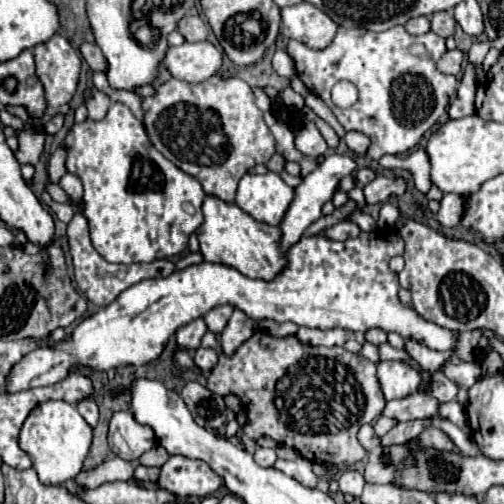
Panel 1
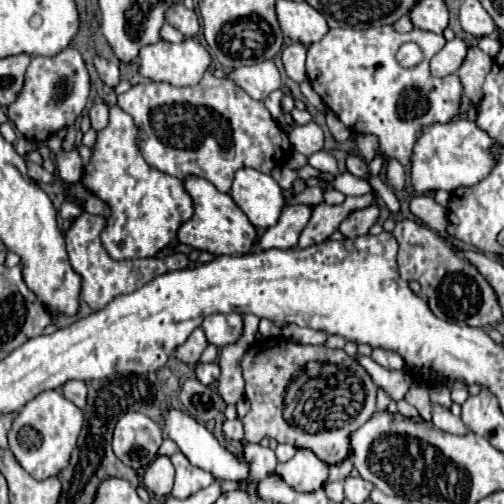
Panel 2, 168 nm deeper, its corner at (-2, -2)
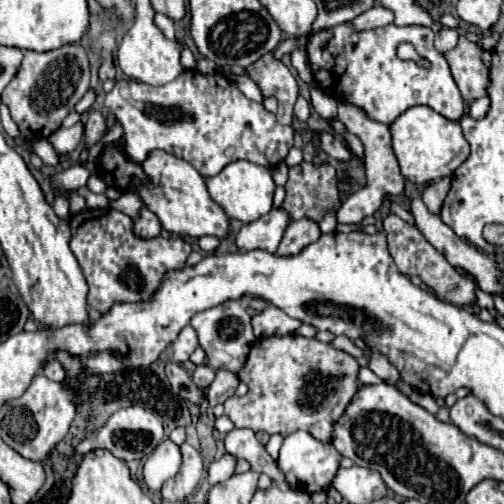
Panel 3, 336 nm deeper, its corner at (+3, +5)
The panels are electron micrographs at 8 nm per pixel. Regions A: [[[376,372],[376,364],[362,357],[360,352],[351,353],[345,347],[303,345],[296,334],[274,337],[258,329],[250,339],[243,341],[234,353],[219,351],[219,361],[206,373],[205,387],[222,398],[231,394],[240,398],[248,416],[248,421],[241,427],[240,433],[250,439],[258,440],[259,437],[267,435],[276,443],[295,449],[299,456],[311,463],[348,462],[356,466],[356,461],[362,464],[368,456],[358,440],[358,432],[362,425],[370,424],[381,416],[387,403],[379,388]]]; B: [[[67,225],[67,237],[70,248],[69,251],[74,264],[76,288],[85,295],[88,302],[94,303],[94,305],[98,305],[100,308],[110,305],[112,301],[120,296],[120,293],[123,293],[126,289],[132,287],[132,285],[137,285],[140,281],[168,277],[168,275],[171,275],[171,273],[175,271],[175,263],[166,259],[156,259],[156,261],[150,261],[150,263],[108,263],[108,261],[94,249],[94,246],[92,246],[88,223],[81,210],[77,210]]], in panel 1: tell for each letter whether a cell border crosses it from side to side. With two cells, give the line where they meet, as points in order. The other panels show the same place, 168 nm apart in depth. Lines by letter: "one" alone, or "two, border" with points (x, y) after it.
A: one
B: one

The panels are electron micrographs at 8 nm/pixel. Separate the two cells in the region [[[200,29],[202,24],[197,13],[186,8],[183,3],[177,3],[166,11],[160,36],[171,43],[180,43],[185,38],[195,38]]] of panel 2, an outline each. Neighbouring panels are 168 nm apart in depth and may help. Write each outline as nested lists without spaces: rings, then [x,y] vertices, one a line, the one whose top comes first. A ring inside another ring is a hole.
[[[183,3],[171,5],[166,11],[165,23],[183,33],[185,38],[195,38],[202,29],[199,16],[193,9],[188,9]]]
[[[165,22],[162,24],[160,36],[161,39],[165,39],[166,41],[169,41],[171,43],[180,43],[181,41],[183,41],[183,39],[185,39],[183,33],[180,33],[180,31],[176,30],[176,28]]]

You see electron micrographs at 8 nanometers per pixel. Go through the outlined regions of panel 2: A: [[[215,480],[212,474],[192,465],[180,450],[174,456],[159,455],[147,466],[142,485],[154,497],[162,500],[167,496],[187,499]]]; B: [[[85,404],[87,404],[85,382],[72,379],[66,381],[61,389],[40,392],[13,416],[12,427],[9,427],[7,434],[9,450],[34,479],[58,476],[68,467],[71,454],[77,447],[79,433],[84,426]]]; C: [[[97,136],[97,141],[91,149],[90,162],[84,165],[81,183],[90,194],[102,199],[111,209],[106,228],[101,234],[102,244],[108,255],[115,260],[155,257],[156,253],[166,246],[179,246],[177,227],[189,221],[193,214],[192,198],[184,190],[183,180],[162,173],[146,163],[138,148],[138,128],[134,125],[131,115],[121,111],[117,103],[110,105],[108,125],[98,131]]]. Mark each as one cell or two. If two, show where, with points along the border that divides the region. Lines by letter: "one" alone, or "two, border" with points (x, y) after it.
A: two, border (170, 457), (174, 467), (171, 495)
B: two, border (61, 389), (61, 392), (67, 398), (82, 409)
C: one

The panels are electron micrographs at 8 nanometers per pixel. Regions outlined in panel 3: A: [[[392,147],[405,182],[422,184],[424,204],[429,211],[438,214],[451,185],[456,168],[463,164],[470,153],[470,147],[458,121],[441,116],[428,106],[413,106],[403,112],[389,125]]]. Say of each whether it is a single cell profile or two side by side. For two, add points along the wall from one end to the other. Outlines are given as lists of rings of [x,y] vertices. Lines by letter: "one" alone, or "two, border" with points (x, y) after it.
A: two, border (451, 177), (445, 176), (433, 180), (424, 187)

